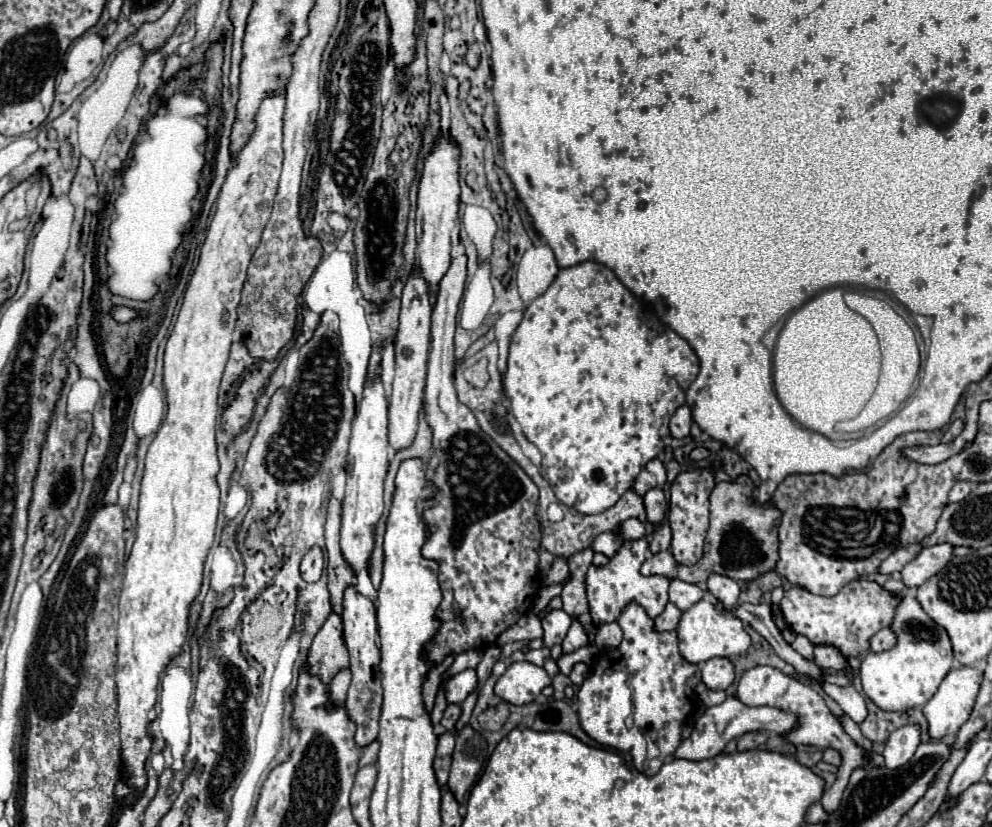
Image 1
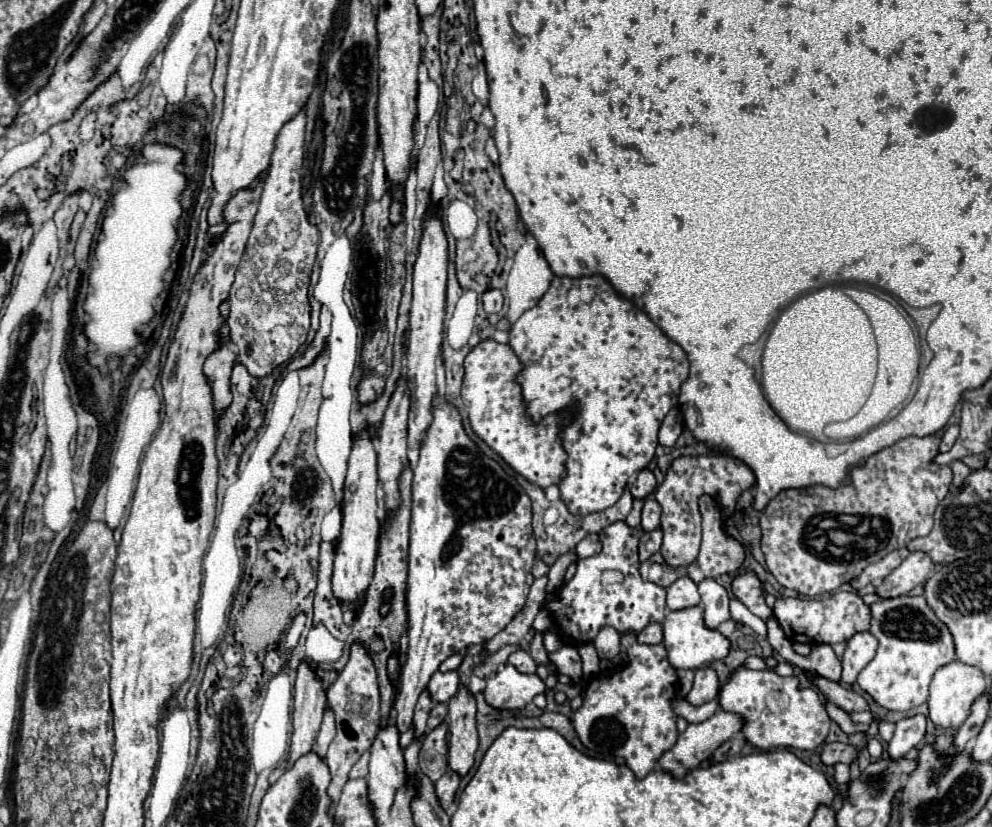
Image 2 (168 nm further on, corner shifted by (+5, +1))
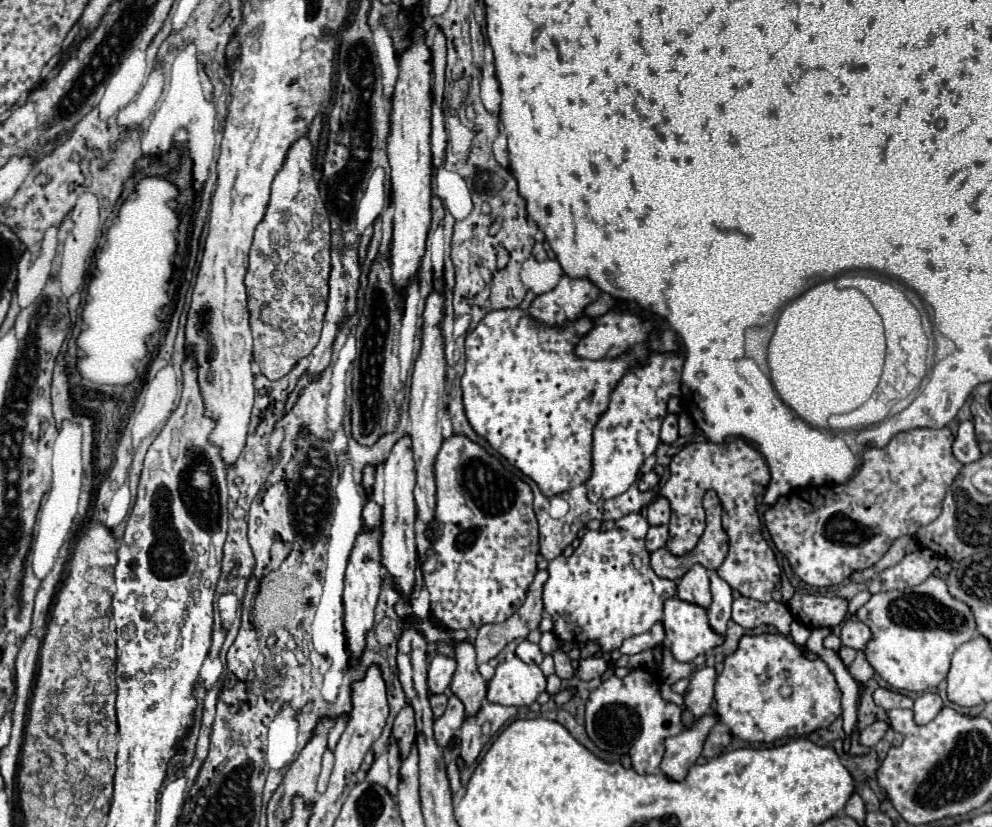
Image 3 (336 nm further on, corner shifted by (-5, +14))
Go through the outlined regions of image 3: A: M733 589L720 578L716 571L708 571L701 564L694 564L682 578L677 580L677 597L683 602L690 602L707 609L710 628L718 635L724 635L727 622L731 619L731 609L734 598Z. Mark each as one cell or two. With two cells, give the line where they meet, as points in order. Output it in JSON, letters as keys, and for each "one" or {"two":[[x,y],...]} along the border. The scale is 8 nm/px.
{"A":{"two":[[709,571],[708,579],[710,582],[711,602],[707,609]]}}

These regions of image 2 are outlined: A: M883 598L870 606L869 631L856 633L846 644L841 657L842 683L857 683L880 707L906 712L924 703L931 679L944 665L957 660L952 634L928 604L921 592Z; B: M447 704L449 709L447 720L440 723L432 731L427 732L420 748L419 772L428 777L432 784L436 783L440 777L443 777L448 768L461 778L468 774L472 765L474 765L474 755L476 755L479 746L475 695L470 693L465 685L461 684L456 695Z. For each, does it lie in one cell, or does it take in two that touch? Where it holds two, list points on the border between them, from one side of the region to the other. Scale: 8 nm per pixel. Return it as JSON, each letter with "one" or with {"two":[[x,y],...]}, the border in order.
{"A":{"two":[[869,631],[877,640],[877,648],[874,656],[859,671],[855,681]]},"B":{"two":[[446,721],[448,727],[447,764],[449,767]]}}

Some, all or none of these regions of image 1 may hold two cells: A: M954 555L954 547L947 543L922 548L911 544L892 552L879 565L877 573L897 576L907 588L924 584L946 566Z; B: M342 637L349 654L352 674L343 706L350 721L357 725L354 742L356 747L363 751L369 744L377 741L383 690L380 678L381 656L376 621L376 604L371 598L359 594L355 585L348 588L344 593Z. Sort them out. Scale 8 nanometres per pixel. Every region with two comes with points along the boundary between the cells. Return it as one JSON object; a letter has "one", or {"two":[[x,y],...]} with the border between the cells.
{"A":{"two":[[922,549],[900,570],[898,575]]},"B":"one"}

